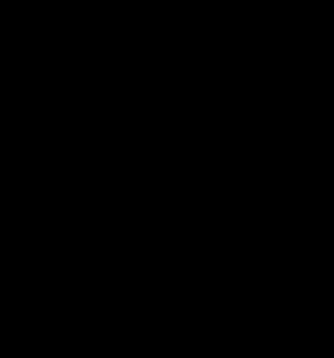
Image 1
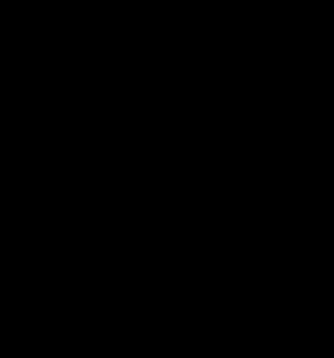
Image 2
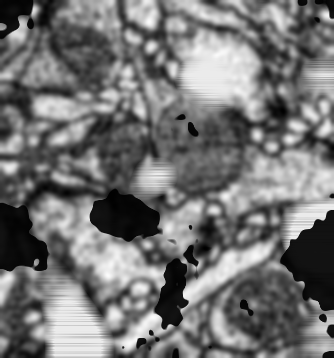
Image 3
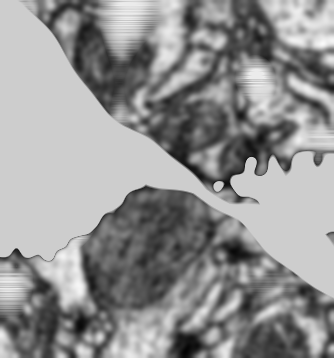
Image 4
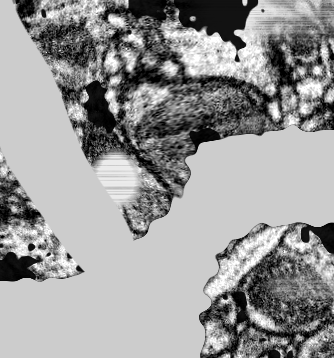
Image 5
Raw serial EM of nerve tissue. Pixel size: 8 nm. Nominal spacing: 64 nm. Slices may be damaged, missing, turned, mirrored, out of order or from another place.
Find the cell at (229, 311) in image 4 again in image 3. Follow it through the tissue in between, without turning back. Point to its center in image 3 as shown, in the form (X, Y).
(243, 238)

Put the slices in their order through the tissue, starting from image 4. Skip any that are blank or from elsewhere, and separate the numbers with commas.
4, 3, 5

